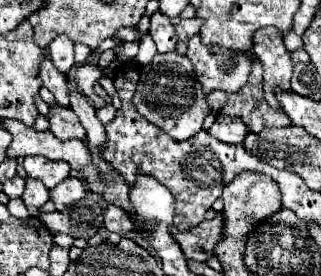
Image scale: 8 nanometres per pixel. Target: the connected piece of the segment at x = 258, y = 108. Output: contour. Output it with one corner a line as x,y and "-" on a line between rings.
255,59
253,71
247,87
241,93
229,95
223,91
213,91
207,95
213,115
217,117
239,117
243,119
253,133
259,133
265,127
289,127
291,121
287,115
263,99
263,69

